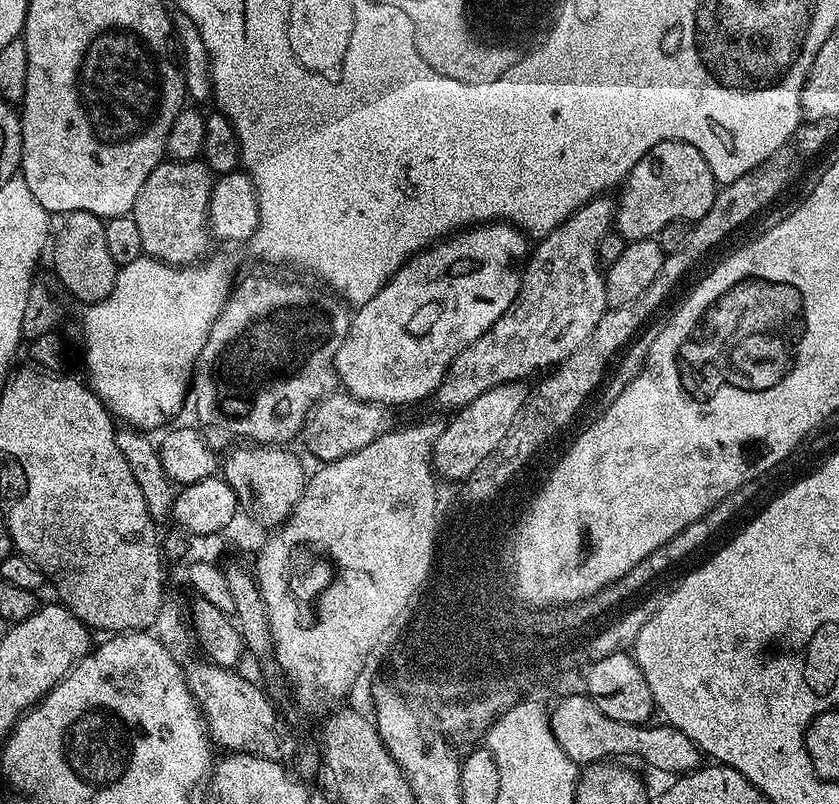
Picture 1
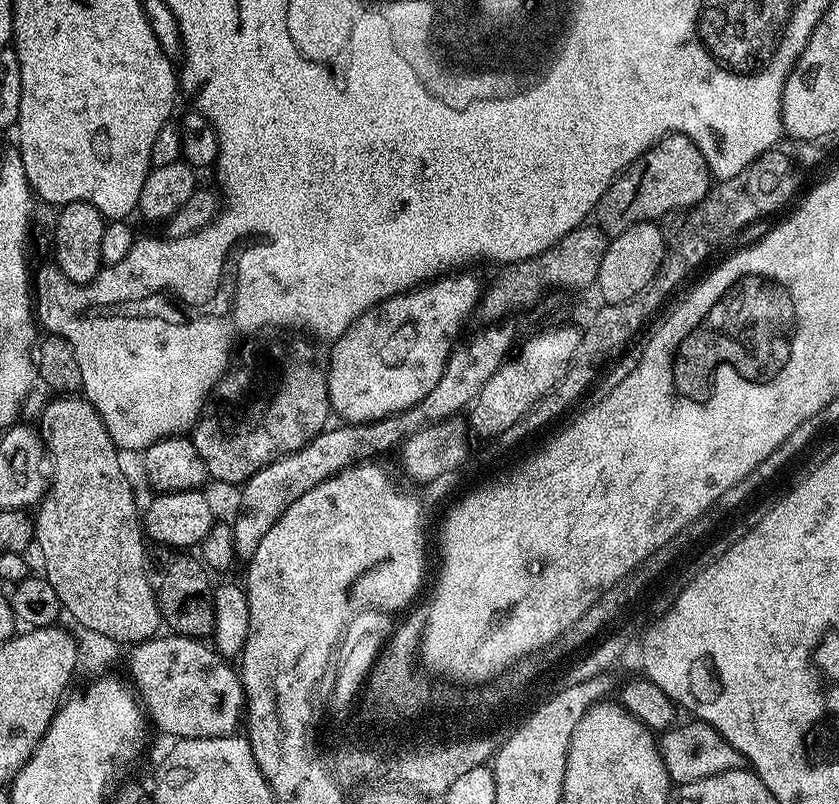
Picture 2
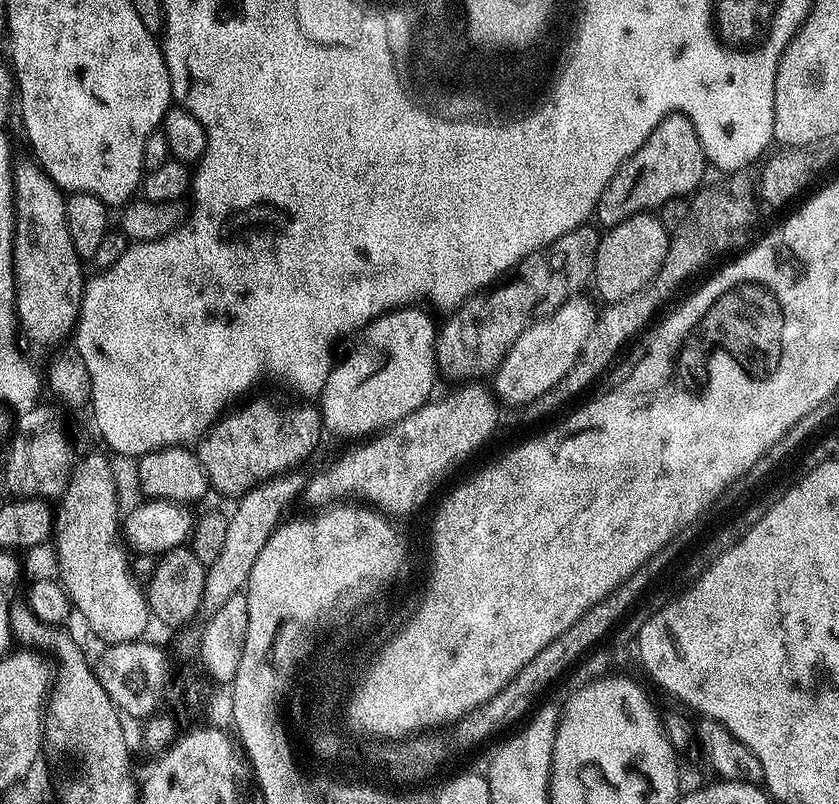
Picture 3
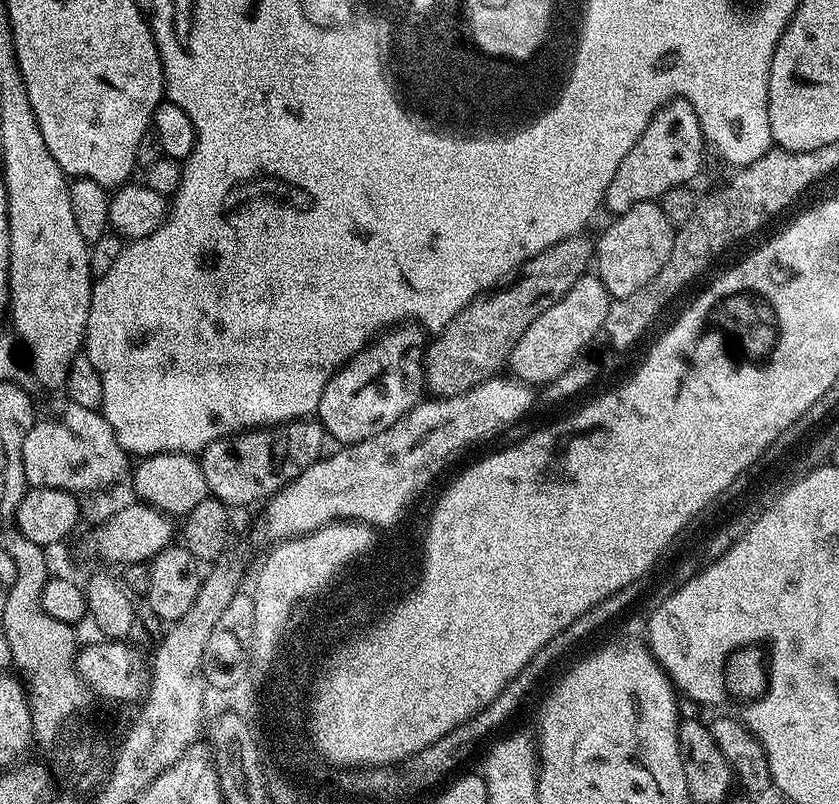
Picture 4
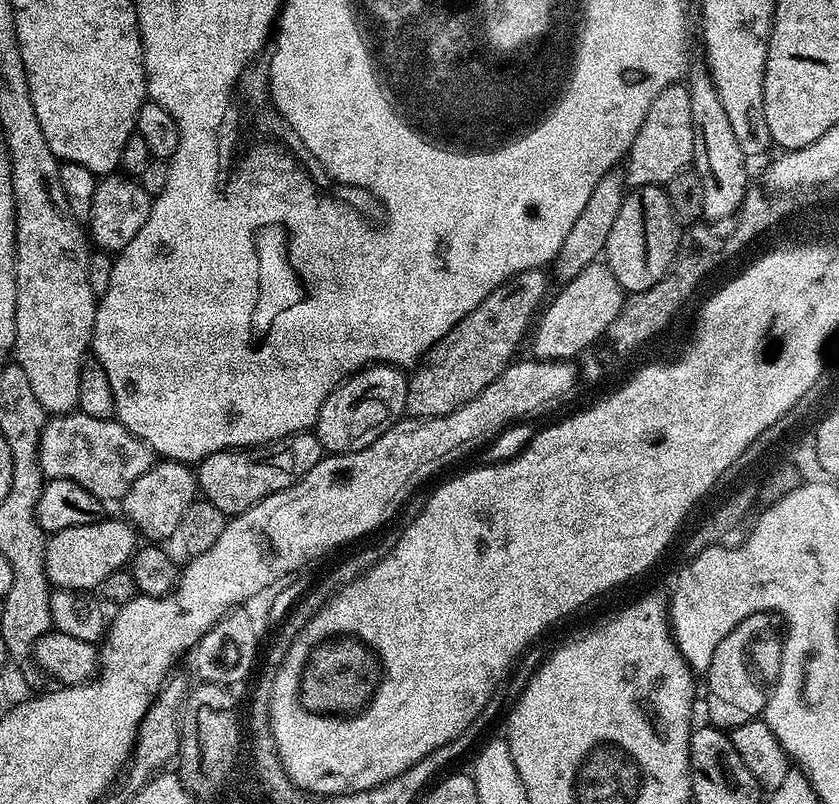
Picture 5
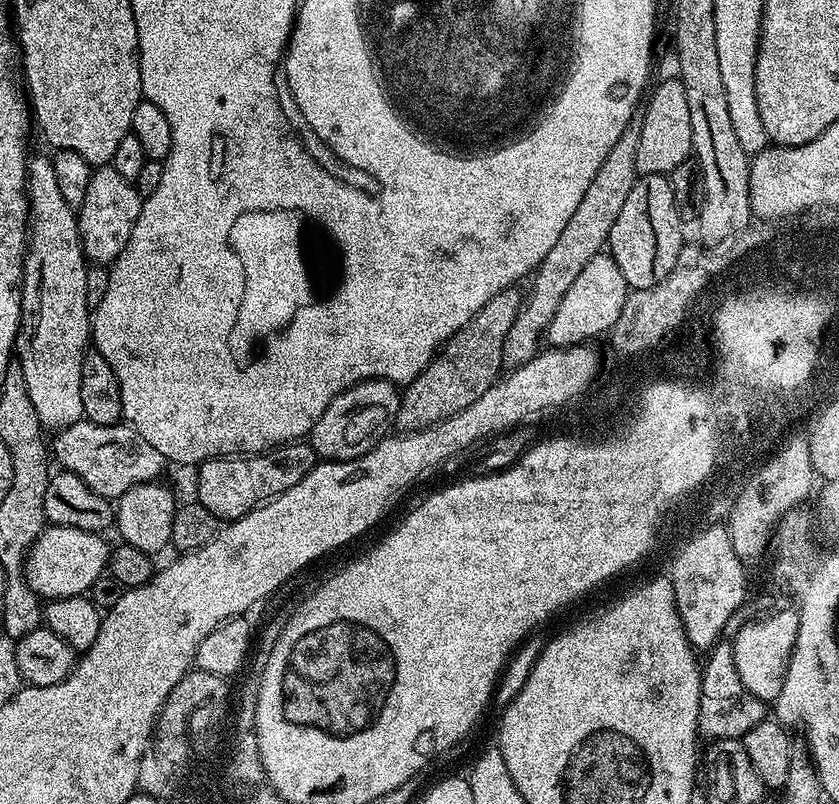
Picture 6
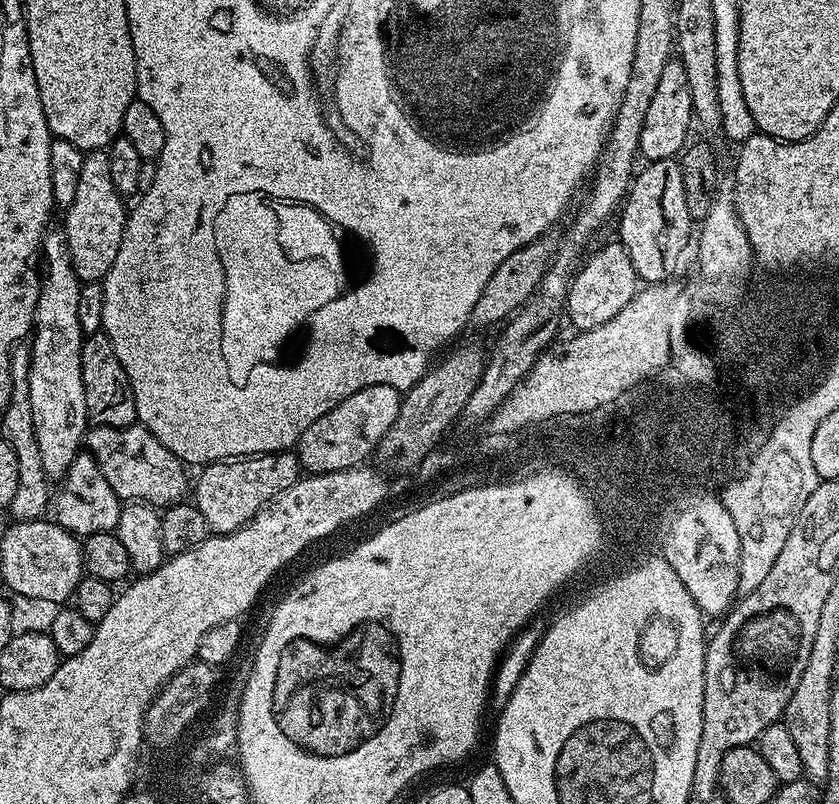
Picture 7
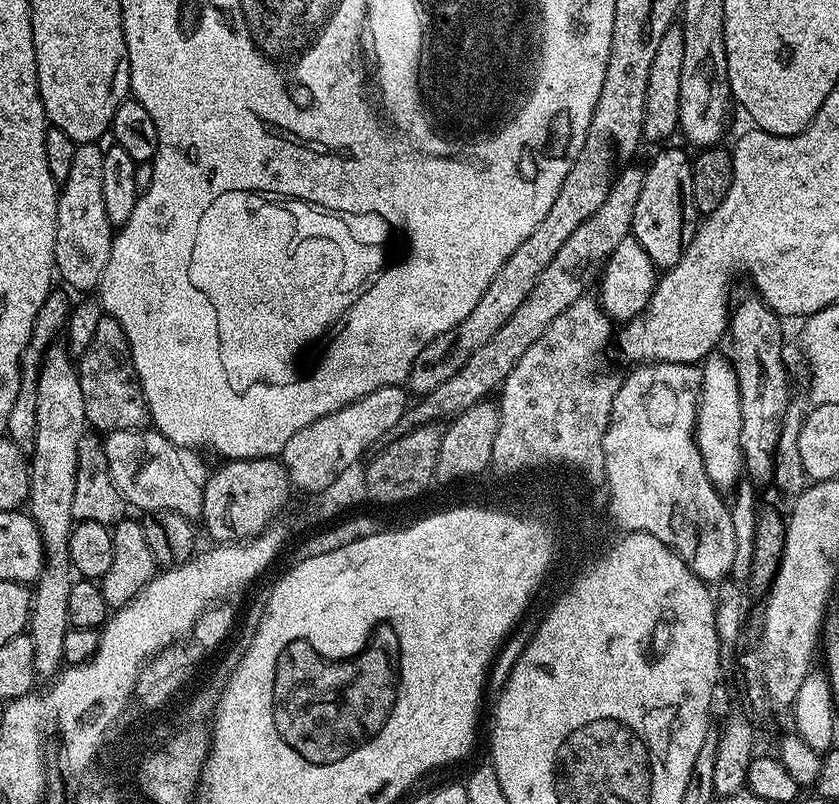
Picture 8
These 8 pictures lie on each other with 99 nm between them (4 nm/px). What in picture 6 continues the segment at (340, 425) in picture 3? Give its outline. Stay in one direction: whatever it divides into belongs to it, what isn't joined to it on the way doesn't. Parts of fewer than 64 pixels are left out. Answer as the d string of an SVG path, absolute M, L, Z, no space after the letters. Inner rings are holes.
M364 380L334 397L310 433L310 443L317 457L327 462L353 460L366 454L393 427L400 395L397 385L389 380Z

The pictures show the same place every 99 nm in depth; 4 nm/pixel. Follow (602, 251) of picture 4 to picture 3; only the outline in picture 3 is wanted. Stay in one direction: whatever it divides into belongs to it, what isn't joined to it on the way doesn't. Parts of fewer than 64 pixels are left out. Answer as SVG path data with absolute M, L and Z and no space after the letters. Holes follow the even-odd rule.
M639 212L607 229L600 237L594 277L594 288L596 284L596 292L604 299L603 303L609 305L630 298L630 294L638 294L638 290L645 288L666 258L669 239L669 229L664 228L659 215L652 212Z

